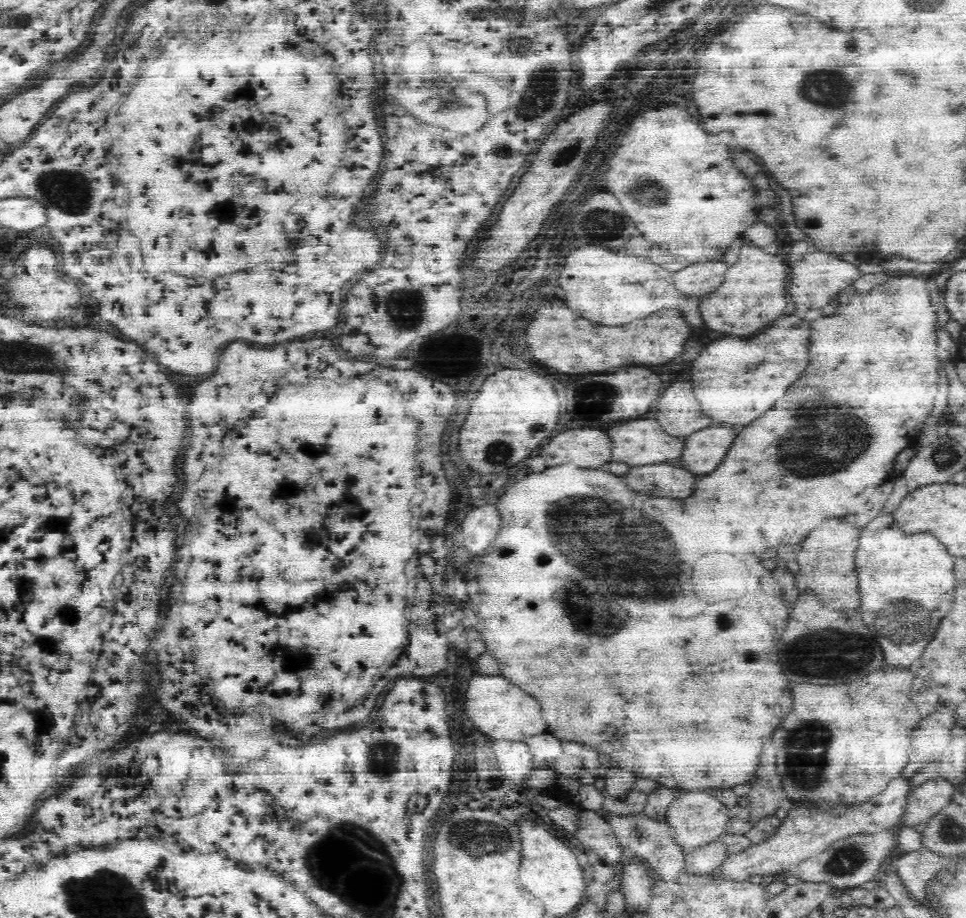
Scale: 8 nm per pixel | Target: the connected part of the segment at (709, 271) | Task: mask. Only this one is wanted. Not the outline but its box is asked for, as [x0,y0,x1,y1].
[671,262,728,296]

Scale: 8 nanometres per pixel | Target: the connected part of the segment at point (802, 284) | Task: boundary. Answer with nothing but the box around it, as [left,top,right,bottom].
[790,250,862,298]

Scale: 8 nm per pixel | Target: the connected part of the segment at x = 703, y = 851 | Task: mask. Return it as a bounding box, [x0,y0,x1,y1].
[685,840,727,875]

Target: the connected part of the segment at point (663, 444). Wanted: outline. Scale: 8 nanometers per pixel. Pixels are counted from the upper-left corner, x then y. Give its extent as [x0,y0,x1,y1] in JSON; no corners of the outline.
[608,420,682,466]

